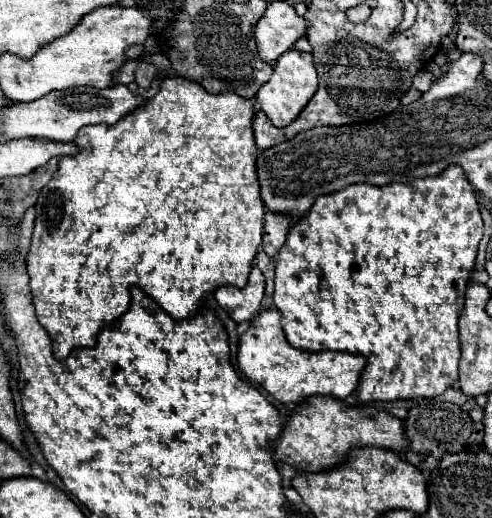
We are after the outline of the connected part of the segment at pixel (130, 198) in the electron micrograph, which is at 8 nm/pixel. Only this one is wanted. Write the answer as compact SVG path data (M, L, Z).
M170 75L160 81L160 91L152 99L136 107L130 115L122 117L118 123L87 125L78 131L78 135L74 137L74 145L78 147L78 153L60 159L58 171L54 173L50 183L42 189L36 201L36 225L32 233L32 245L26 257L32 303L36 307L38 321L44 325L44 329L52 339L52 349L56 357L64 359L74 347L94 347L98 331L104 329L122 313L126 313L132 285L138 285L140 289L144 289L146 295L154 297L154 301L158 301L158 305L174 319L192 317L198 311L200 299L222 285L234 285L234 287L246 285L252 261L262 243L262 223L264 223L264 203L260 197L260 183L256 173L258 147L252 131L254 113L256 109L250 99L244 99L232 91L212 95L206 93L206 89L202 89L202 85L196 85L194 81L186 81L184 77Z

